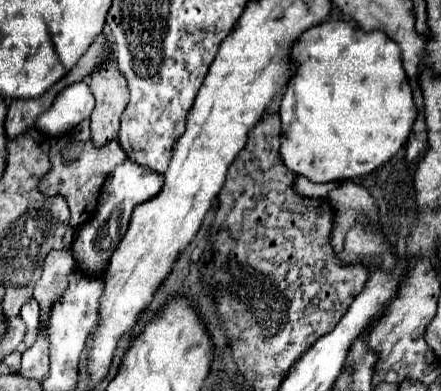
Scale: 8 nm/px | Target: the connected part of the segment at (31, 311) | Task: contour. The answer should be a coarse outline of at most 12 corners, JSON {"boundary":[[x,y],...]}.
{"boundary":[[35,299],[21,307],[19,317],[27,325],[25,343],[35,343],[38,334],[39,305]]}

